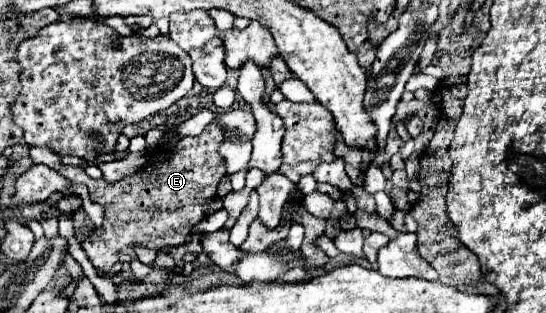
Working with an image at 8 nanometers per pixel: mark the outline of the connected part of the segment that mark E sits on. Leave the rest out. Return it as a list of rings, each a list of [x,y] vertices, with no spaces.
[[[209,124],[201,136],[195,136],[195,138],[187,136],[187,138],[179,140],[175,146],[171,146],[171,150],[167,154],[153,152],[149,156],[147,170],[127,176],[115,184],[97,184],[97,180],[89,178],[83,168],[63,164],[63,168],[59,168],[59,174],[63,174],[65,178],[69,178],[75,184],[85,184],[89,188],[91,200],[105,208],[105,224],[101,228],[97,228],[89,240],[83,242],[83,250],[89,256],[89,260],[93,262],[93,266],[99,270],[111,270],[111,266],[119,260],[119,250],[123,246],[129,246],[129,248],[133,244],[141,244],[145,248],[181,246],[185,242],[187,234],[191,232],[191,228],[205,216],[205,212],[203,212],[205,202],[209,202],[211,198],[217,196],[217,184],[227,174],[225,162],[219,154],[221,142],[223,142],[223,130],[219,130],[215,124]]]

